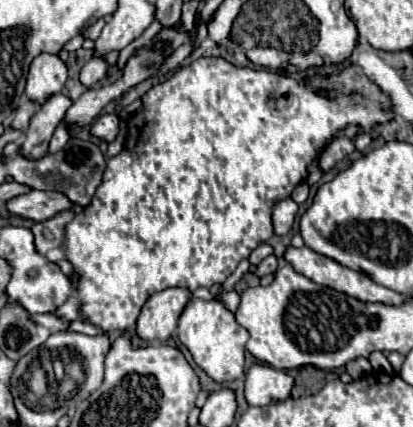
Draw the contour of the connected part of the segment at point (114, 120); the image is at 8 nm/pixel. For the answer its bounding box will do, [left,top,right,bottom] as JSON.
[91,115,119,143]

